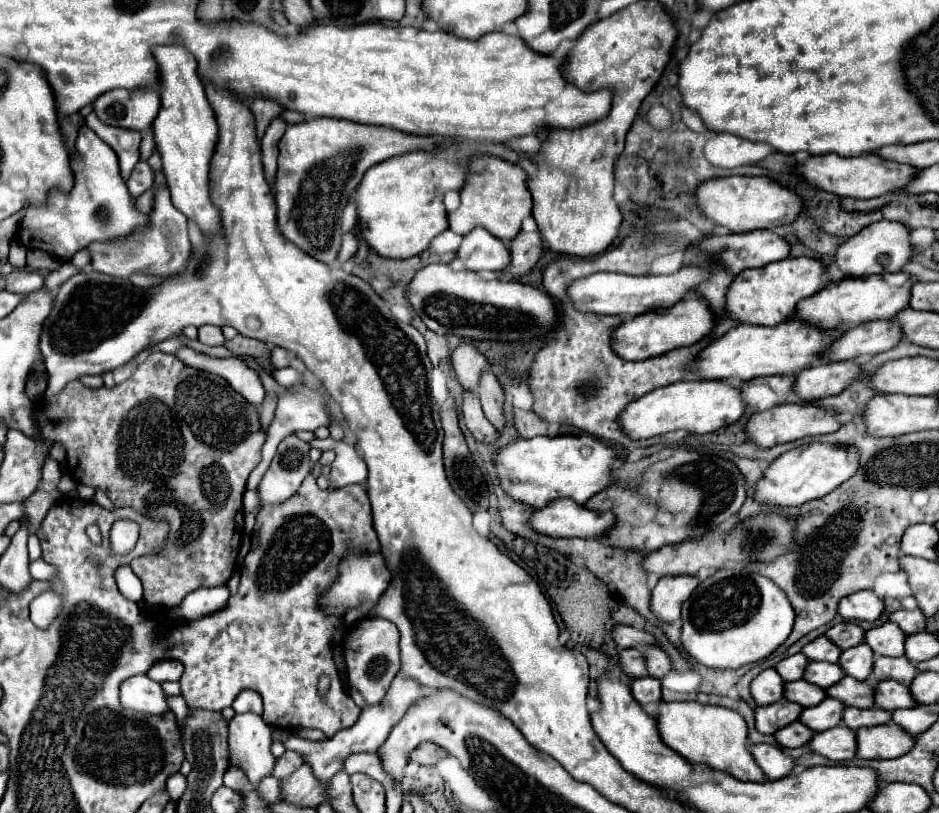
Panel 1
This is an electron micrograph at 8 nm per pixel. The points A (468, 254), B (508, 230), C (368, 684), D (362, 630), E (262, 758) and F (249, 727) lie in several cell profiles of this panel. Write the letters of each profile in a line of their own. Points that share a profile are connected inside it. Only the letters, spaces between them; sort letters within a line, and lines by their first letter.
A
B
C D
E F

